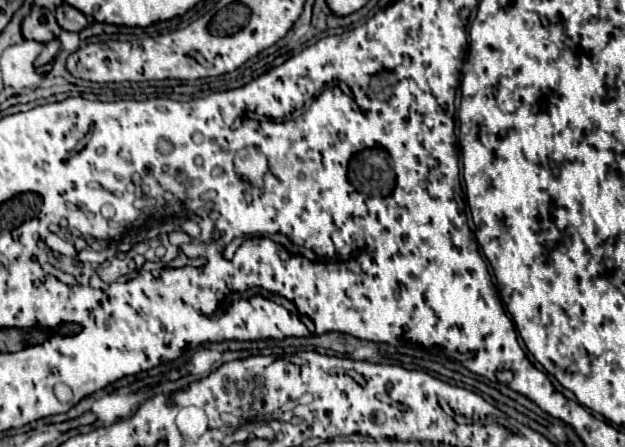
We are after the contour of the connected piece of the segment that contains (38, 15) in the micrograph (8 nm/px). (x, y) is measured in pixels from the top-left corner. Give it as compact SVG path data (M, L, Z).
M33 8L31 14L23 20L23 36L27 40L35 40L35 42L49 42L59 36L61 28L57 22L53 22L51 14L47 10L41 8Z

